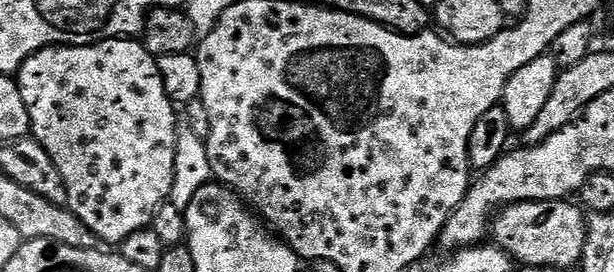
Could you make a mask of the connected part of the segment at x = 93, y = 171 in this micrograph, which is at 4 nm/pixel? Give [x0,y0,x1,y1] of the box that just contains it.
[17,37,177,245]

